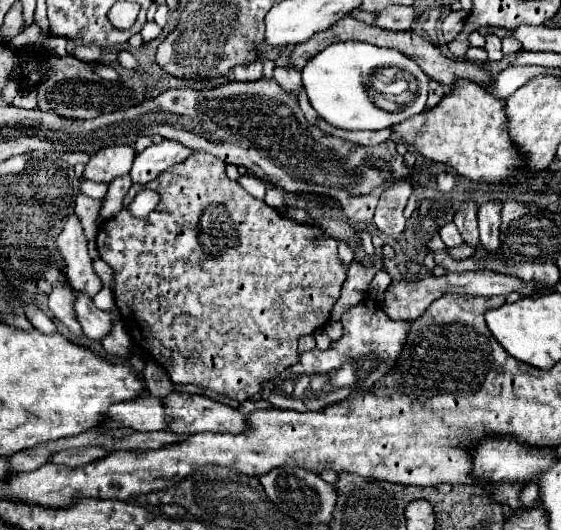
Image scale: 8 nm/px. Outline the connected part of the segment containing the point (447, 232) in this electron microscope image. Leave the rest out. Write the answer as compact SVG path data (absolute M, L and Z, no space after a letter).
M452 222L446 224L438 234L440 234L442 242L444 242L448 248L454 248L454 246L460 246L460 244L462 244L462 236L458 234L458 228L456 228Z

